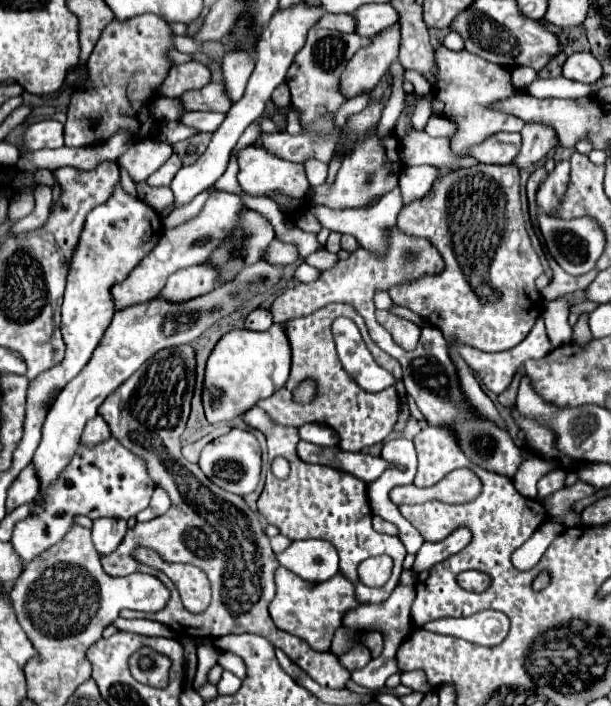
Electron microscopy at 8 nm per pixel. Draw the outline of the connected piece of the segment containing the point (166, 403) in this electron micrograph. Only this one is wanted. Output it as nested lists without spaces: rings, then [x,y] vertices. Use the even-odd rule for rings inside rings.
[[[176,346],[176,348],[166,348],[162,352],[156,352],[150,360],[146,360],[146,364],[142,364],[142,368],[138,368],[122,386],[118,386],[98,408],[98,414],[106,420],[106,424],[110,426],[112,436],[130,452],[142,456],[142,460],[146,460],[146,468],[150,468],[150,478],[154,478],[154,484],[164,488],[172,500],[172,506],[166,514],[148,520],[147,522],[137,522],[133,528],[128,528],[122,544],[110,554],[110,556],[100,556],[102,568],[106,574],[110,576],[128,576],[132,572],[142,572],[156,576],[167,588],[172,592],[172,598],[168,602],[168,606],[157,612],[156,614],[146,614],[146,612],[132,612],[132,610],[124,610],[120,612],[122,618],[148,618],[148,620],[156,620],[168,628],[172,628],[180,638],[186,640],[194,640],[194,638],[220,638],[226,634],[236,634],[236,632],[252,632],[258,634],[266,640],[270,640],[270,644],[274,648],[280,648],[282,652],[286,652],[286,656],[290,660],[294,660],[294,664],[298,664],[312,680],[316,680],[322,686],[328,688],[344,688],[344,682],[350,680],[350,672],[344,670],[336,656],[330,652],[316,652],[312,650],[306,642],[302,642],[298,636],[292,636],[288,632],[282,632],[274,626],[270,614],[268,614],[268,602],[274,598],[274,570],[278,568],[276,556],[270,550],[270,538],[264,536],[258,514],[252,512],[246,502],[236,496],[230,494],[222,488],[218,488],[216,484],[212,484],[202,470],[198,468],[198,464],[190,464],[186,462],[186,458],[182,458],[180,454],[180,434],[186,428],[186,420],[190,414],[190,400],[192,400],[192,390],[194,390],[194,348],[192,346]],[[136,546],[150,546],[154,548],[164,560],[168,562],[186,562],[186,564],[194,564],[200,570],[206,572],[210,584],[212,584],[212,602],[206,608],[206,612],[202,612],[200,616],[192,616],[184,606],[178,593],[174,590],[174,584],[166,584],[166,575],[148,566],[142,566],[138,562],[134,562],[130,558],[130,550]]]

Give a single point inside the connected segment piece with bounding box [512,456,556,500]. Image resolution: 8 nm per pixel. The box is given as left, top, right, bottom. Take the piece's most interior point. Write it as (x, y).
(533, 469)

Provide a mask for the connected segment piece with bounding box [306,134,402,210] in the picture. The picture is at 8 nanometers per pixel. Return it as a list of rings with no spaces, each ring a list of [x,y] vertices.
[[[372,134],[366,142],[358,144],[350,156],[346,156],[346,160],[342,162],[336,180],[332,184],[324,182],[316,188],[310,188],[306,192],[306,198],[314,198],[316,204],[324,204],[330,208],[362,208],[364,204],[368,204],[372,198],[384,196],[386,192],[390,192],[396,184],[398,184],[398,176],[400,176],[402,164],[400,164],[400,156],[398,156],[398,138],[390,136],[386,140],[378,140],[376,134]]]

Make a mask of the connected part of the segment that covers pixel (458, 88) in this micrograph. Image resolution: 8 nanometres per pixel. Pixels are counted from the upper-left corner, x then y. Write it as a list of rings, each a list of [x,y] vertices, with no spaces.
[[[444,46],[436,48],[436,64],[438,82],[434,86],[434,94],[438,100],[446,104],[446,118],[458,124],[458,132],[450,138],[454,154],[466,156],[468,146],[482,142],[486,136],[492,136],[496,132],[520,132],[524,128],[524,122],[520,118],[506,112],[494,112],[488,108],[494,99],[505,99],[519,92],[510,82],[510,74],[506,68],[486,62],[480,56],[474,56],[466,50],[452,52]]]

